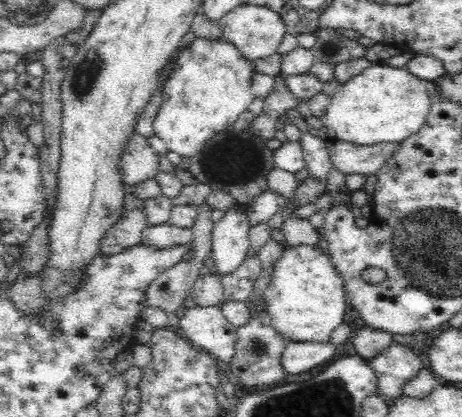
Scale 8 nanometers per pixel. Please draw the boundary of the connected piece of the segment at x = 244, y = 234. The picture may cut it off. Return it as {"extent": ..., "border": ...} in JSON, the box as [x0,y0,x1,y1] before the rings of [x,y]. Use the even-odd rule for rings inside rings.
{"extent":[209,206,251,275],"border":[[[237,206],[225,211],[225,216],[214,223],[209,256],[213,257],[216,275],[229,275],[245,261],[251,247],[251,226],[245,212],[237,210]]]}

